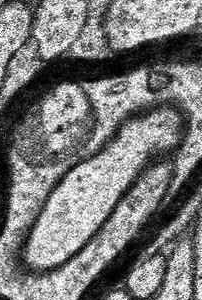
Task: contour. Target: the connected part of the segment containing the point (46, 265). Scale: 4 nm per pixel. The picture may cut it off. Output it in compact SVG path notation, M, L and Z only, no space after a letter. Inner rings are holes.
M159 107L126 122L118 130L118 134L95 157L90 157L76 167L72 167L72 171L68 171L68 175L64 175L64 179L54 188L48 203L42 208L38 218L33 221L30 234L24 239L24 245L26 245L25 268L35 274L51 273L54 269L64 267L64 263L68 263L68 259L72 259L72 255L80 255L80 251L84 251L84 247L88 247L88 243L92 243L92 239L100 231L100 227L104 227L104 223L108 223L108 219L112 215L112 211L116 211L120 199L124 199L124 195L128 195L130 188L142 178L143 171L150 168L152 159L165 158L162 156L172 152L181 143L182 137L184 141L183 114L174 107Z

